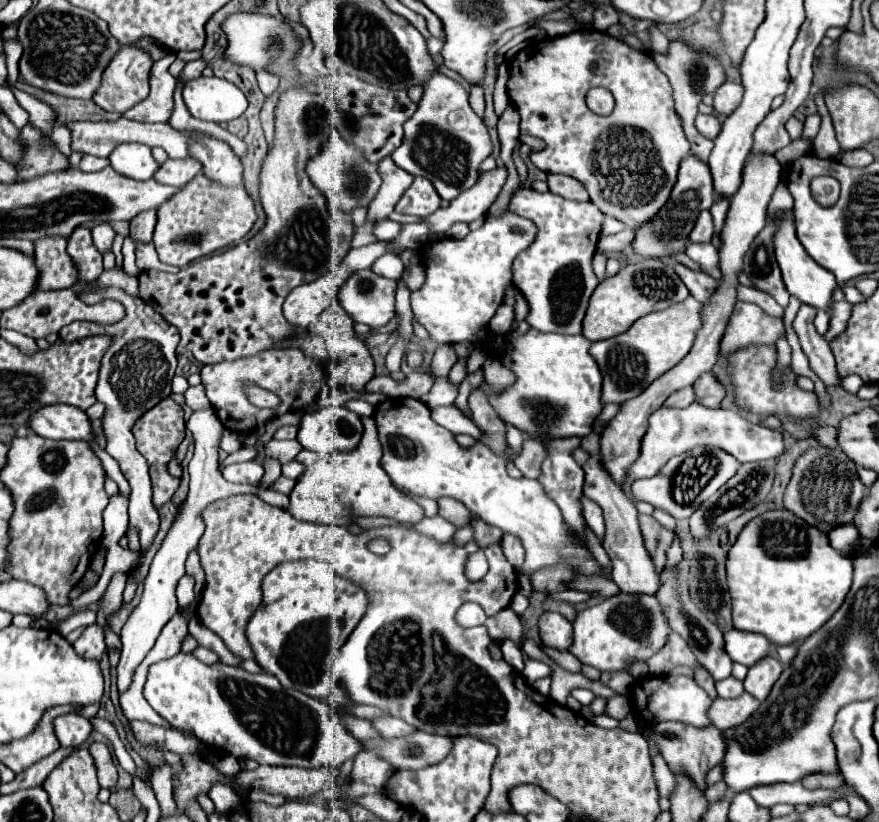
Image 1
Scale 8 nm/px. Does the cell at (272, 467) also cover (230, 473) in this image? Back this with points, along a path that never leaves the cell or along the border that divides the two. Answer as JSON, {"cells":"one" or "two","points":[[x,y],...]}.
{"cells":"two","points":[[256,460],[259,463],[263,463],[263,467],[265,467],[265,474],[262,476],[262,479],[260,480],[260,483],[257,486]]}

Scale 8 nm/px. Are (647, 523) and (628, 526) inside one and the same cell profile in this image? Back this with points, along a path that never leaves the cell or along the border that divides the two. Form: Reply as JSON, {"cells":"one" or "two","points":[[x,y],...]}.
{"cells":"two","points":[[639,515],[637,519],[642,536],[644,537],[644,546],[647,548],[654,568],[659,575]]}

